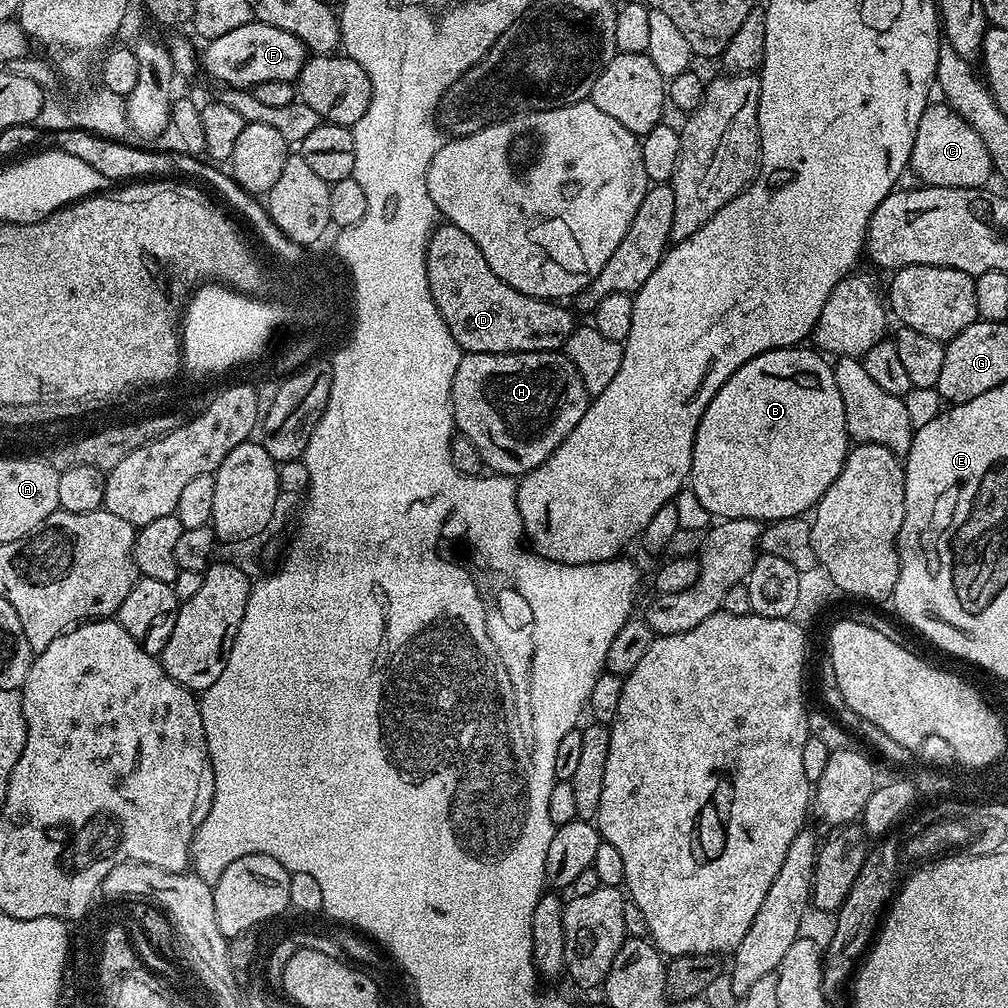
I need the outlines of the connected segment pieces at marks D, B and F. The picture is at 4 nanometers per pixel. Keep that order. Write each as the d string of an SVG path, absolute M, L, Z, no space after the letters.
M444 222L432 231L426 274L430 294L461 353L559 352L578 326L563 303L527 296L506 286L490 270L490 262L486 262L474 238L453 224Z
M808 346L775 348L750 358L750 362L746 362L738 370L734 370L734 374L730 374L728 381L721 386L718 394L714 394L714 398L706 406L706 410L698 422L698 430L694 438L690 487L694 490L694 494L698 494L698 502L702 502L702 506L706 506L706 510L713 518L726 520L750 518L761 522L771 522L782 518L804 516L811 513L815 509L816 503L822 498L822 494L826 494L826 490L830 490L830 482L834 482L834 478L838 478L849 451L850 437L846 426L846 406L842 406L842 394L838 394L838 382L834 382L832 364L819 351Z
M255 18L246 26L238 26L238 30L229 30L227 34L222 34L222 38L207 41L203 47L202 72L205 72L210 79L217 80L220 86L249 90L264 82L295 81L310 55L303 42L294 34L286 34L286 30L278 30L278 26L266 26Z

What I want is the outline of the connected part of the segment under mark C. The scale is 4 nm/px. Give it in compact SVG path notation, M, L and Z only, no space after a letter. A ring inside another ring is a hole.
M944 102L931 103L923 112L909 167L923 185L935 188L985 187L993 168L988 148L980 134Z

